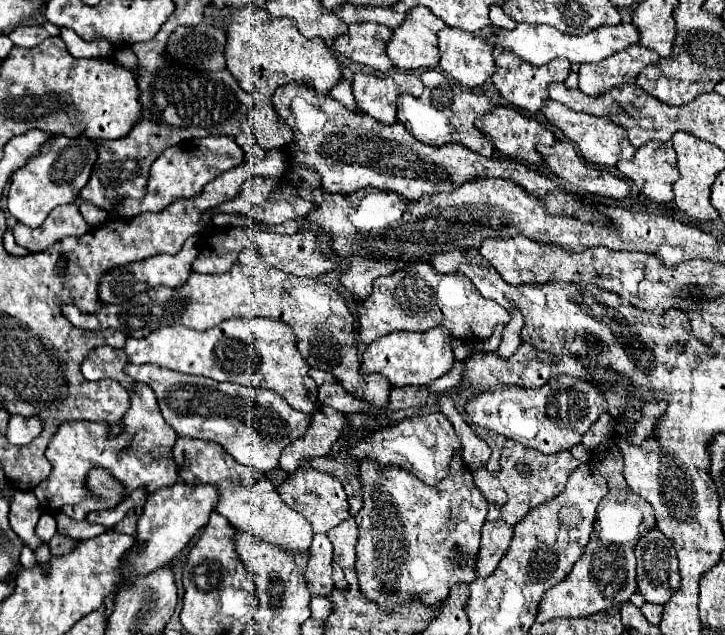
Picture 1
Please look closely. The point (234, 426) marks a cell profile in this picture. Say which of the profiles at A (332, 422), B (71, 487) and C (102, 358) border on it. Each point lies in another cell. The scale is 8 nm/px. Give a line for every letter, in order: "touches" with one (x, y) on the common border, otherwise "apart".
A: touches (293, 440)
B: touches (159, 407)
C: touches (128, 374)

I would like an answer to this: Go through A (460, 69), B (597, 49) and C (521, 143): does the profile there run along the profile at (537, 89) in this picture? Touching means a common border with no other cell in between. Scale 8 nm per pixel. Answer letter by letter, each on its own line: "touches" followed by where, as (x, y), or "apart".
A: touches (493, 75)
B: touches (536, 64)
C: touches (523, 112)

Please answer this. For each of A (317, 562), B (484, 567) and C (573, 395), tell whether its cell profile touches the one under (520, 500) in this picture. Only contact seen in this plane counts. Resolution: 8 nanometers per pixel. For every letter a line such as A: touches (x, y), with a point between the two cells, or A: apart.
A: apart
B: touches (506, 522)
C: touches (535, 449)

